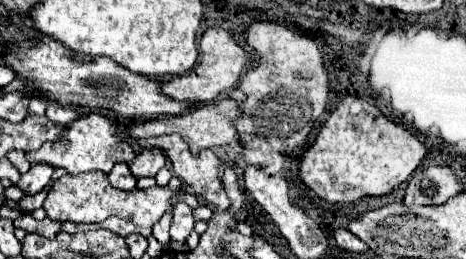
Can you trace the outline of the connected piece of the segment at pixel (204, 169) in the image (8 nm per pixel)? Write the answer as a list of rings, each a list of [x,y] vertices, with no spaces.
[[[162,135],[162,137],[150,137],[150,141],[142,141],[140,147],[144,149],[150,149],[150,147],[156,147],[156,149],[162,149],[168,159],[170,159],[170,167],[172,167],[172,173],[174,177],[182,179],[186,185],[192,187],[194,195],[201,197],[206,203],[214,204],[218,211],[225,211],[230,206],[230,201],[224,193],[224,187],[220,183],[220,159],[210,151],[210,149],[204,149],[204,155],[192,155],[186,141],[182,141],[180,135]]]

